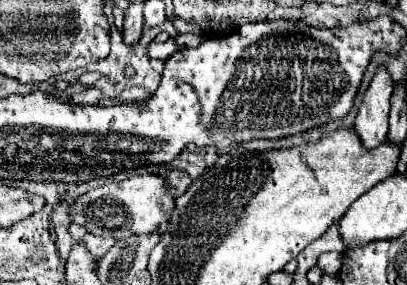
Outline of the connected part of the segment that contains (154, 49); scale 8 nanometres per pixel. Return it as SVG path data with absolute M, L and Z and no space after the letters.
M168 39L166 43L148 43L146 45L146 55L148 59L162 59L162 61L168 61L172 55L176 53L176 45L174 45L174 39Z

